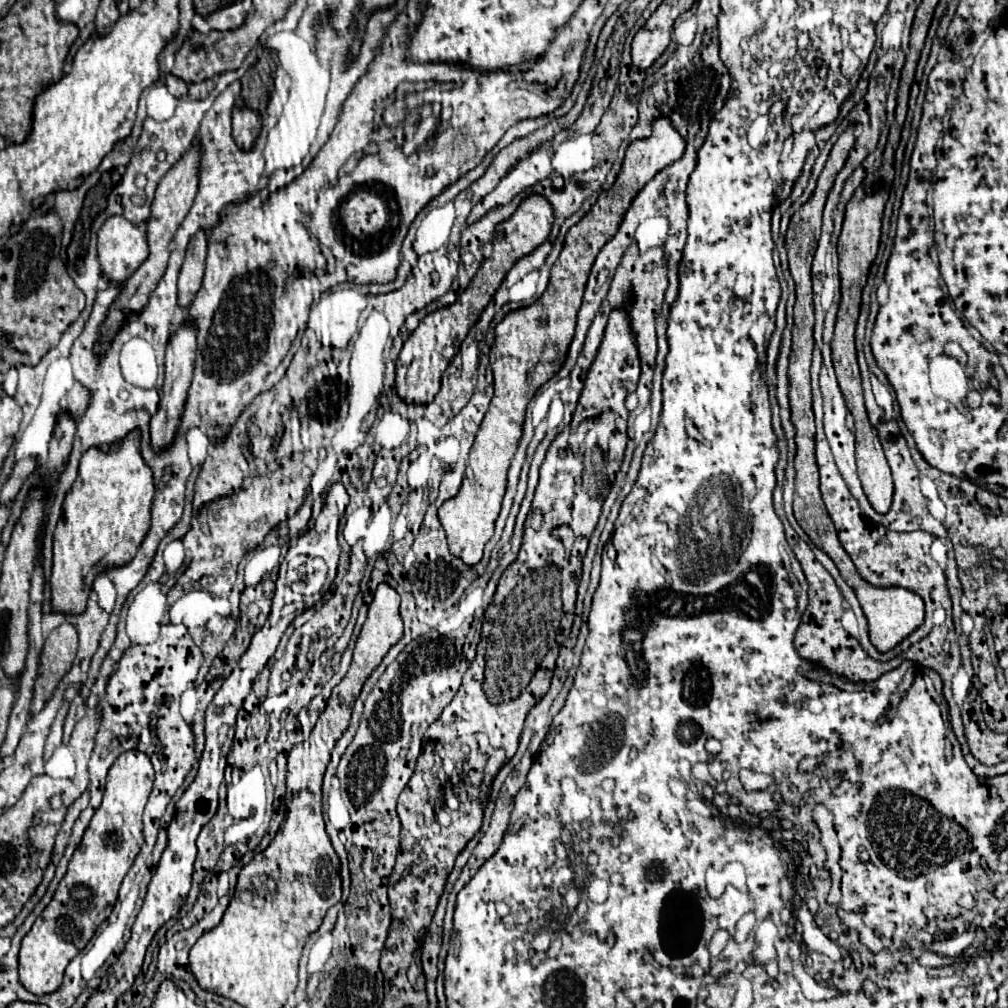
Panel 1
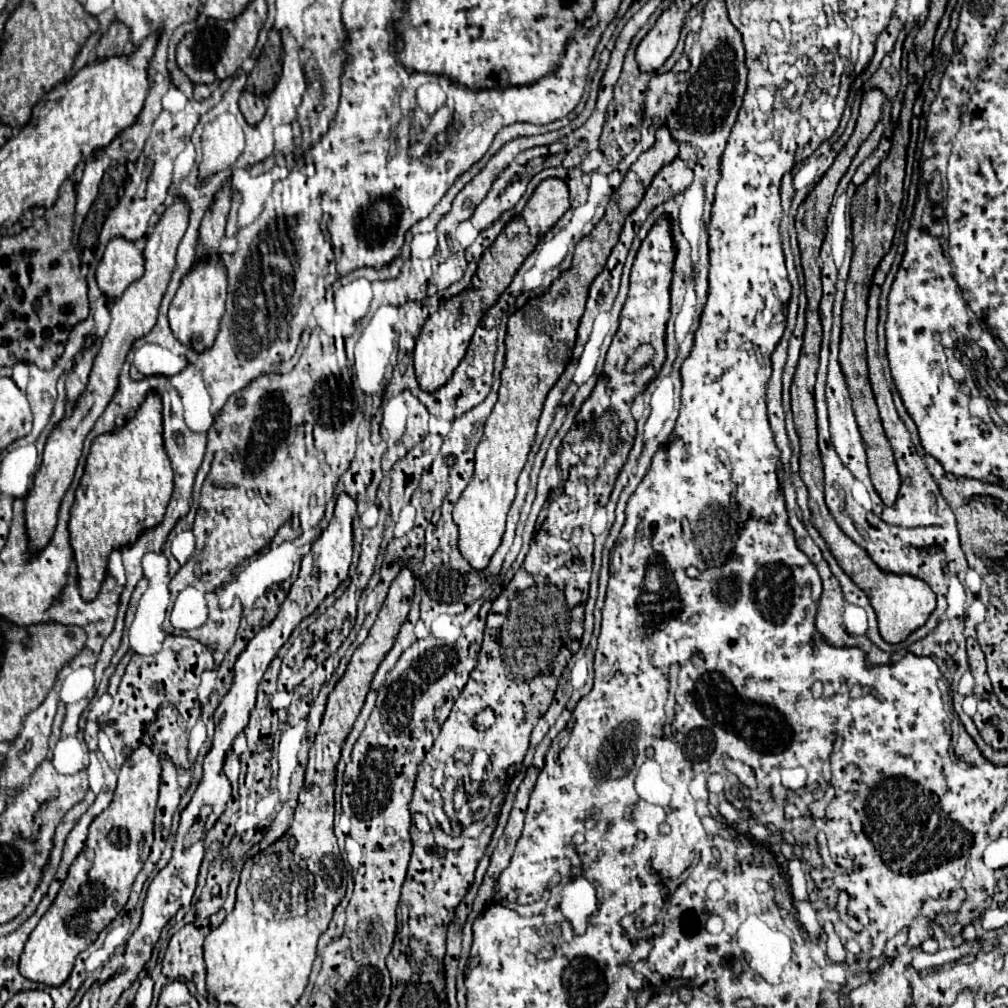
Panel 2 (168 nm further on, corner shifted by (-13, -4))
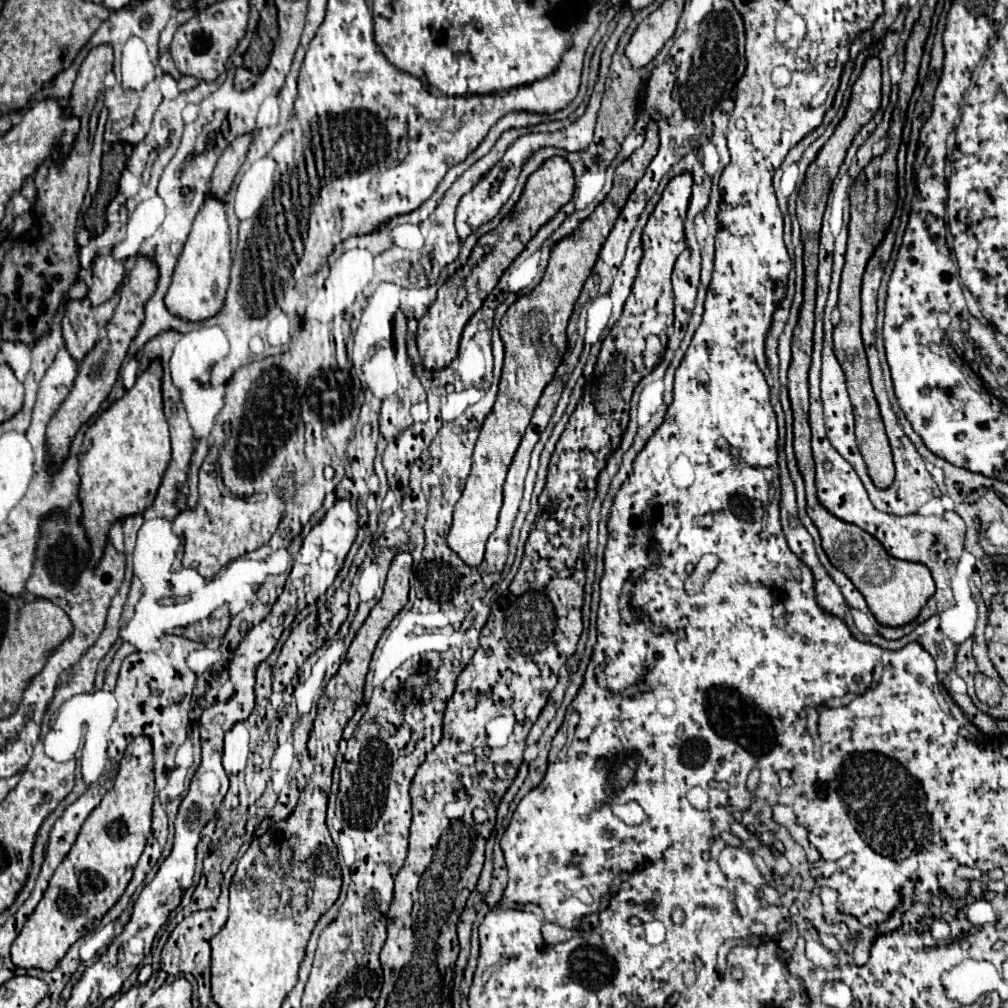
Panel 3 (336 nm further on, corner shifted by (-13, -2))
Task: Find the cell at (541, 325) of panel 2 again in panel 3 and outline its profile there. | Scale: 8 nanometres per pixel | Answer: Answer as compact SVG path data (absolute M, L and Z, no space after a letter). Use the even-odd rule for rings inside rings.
M650 122L646 128L644 146L638 148L630 158L626 158L616 168L614 186L612 186L610 194L606 196L606 200L592 212L592 216L588 220L584 220L578 226L574 236L570 236L554 246L542 282L530 294L520 296L502 318L500 336L504 342L506 358L504 358L504 370L502 370L498 398L496 398L492 412L488 414L488 418L482 424L478 442L474 446L472 470L470 470L470 476L462 490L462 496L454 506L454 522L448 532L448 546L468 566L480 566L480 562L484 560L486 542L488 542L490 534L496 530L498 514L502 508L504 478L514 460L514 454L524 436L524 430L530 424L532 412L534 412L544 388L552 382L556 368L560 366L562 356L566 352L566 344L568 344L566 328L568 328L568 320L574 310L574 304L584 288L584 282L592 274L598 254L600 254L610 230L614 228L628 196L636 188L638 180L644 176L652 158L658 154L658 148L660 148L658 124Z

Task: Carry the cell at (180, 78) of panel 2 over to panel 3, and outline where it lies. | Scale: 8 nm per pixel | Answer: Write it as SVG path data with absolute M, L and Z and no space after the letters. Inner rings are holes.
M168 52L160 56L160 68L162 68L166 74L170 74L174 80L180 80L180 78L182 78L182 74L180 74L178 68L174 66L174 62L172 62L172 58L170 58Z

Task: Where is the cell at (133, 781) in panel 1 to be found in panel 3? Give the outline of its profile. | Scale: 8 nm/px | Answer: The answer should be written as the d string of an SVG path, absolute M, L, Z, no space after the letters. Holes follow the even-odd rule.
M138 736L132 740L132 744L126 748L124 758L120 760L120 770L114 780L112 790L102 798L100 806L94 808L94 812L86 818L76 844L64 858L64 862L54 872L48 890L44 892L44 898L24 924L24 930L18 934L18 938L12 944L12 962L18 968L40 968L40 970L54 970L58 962L66 956L68 948L80 940L82 936L94 932L104 914L122 898L128 882L132 880L134 868L144 852L146 840L152 834L152 804L154 804L154 760L152 760L152 742L148 736Z

